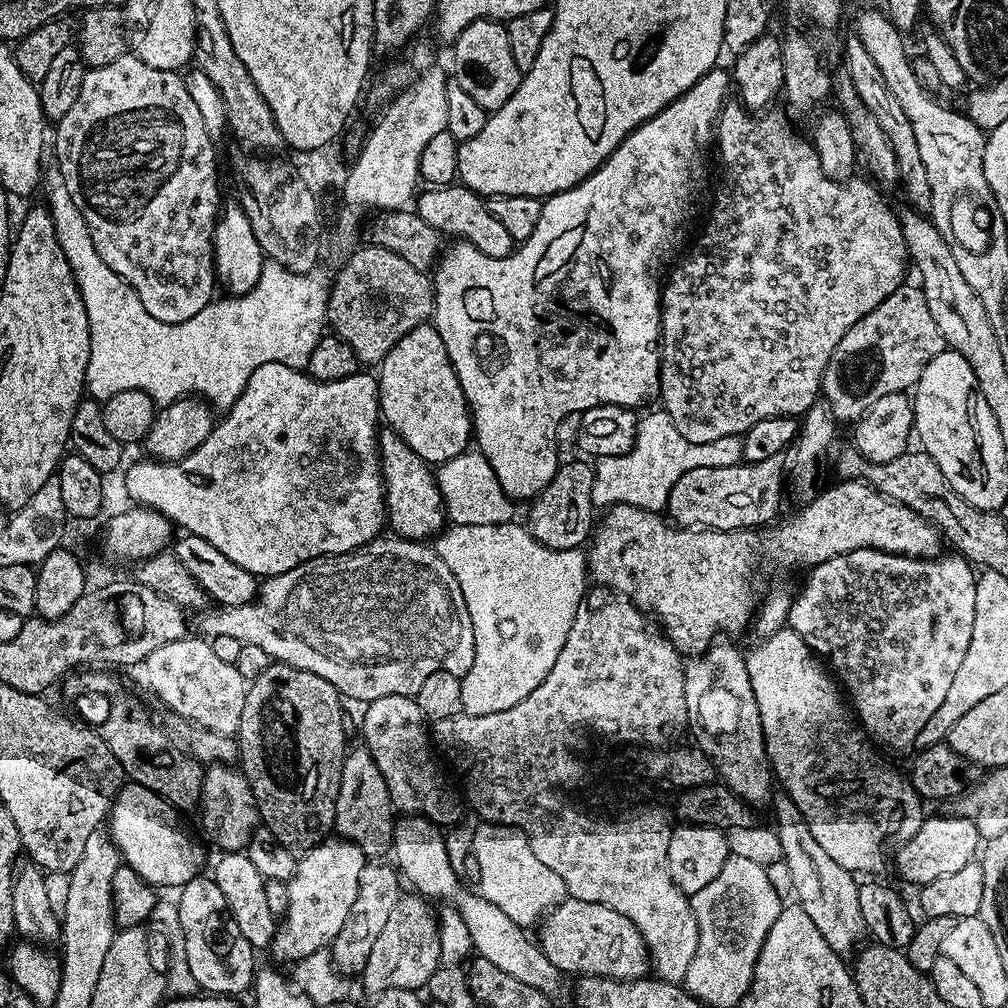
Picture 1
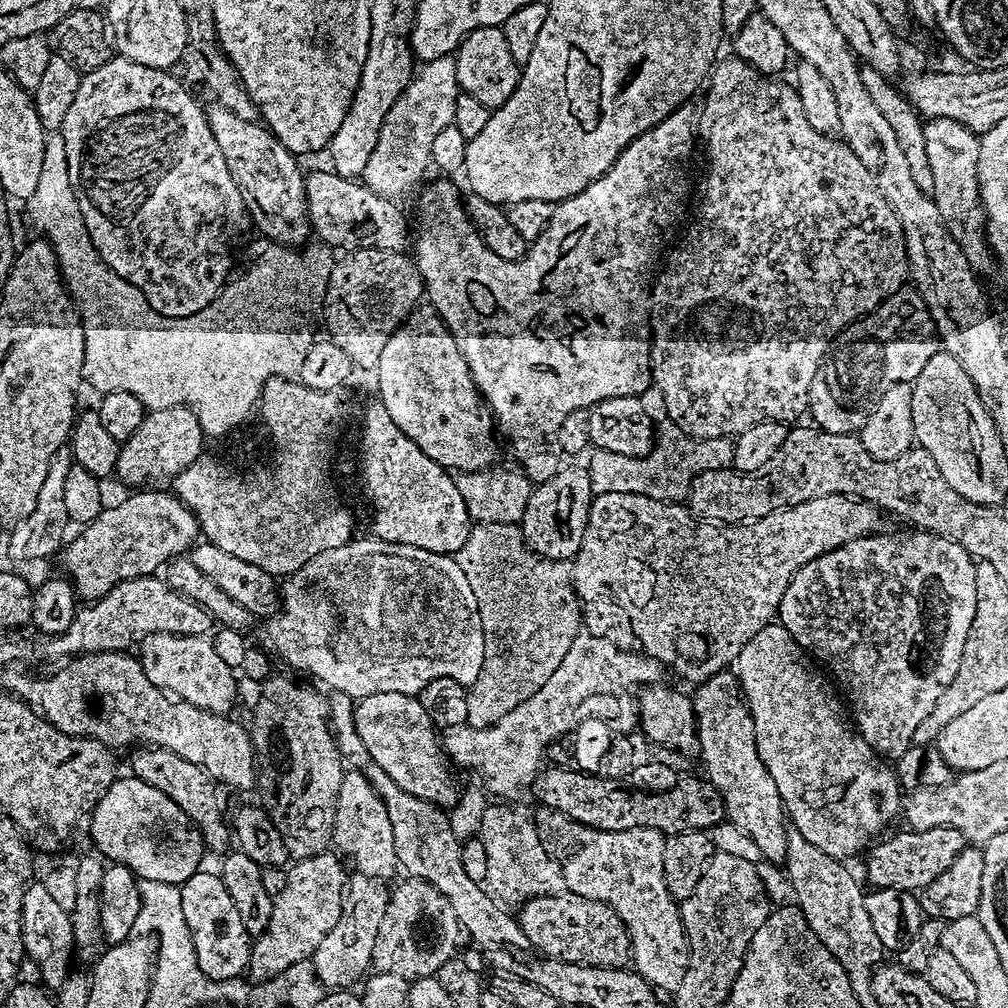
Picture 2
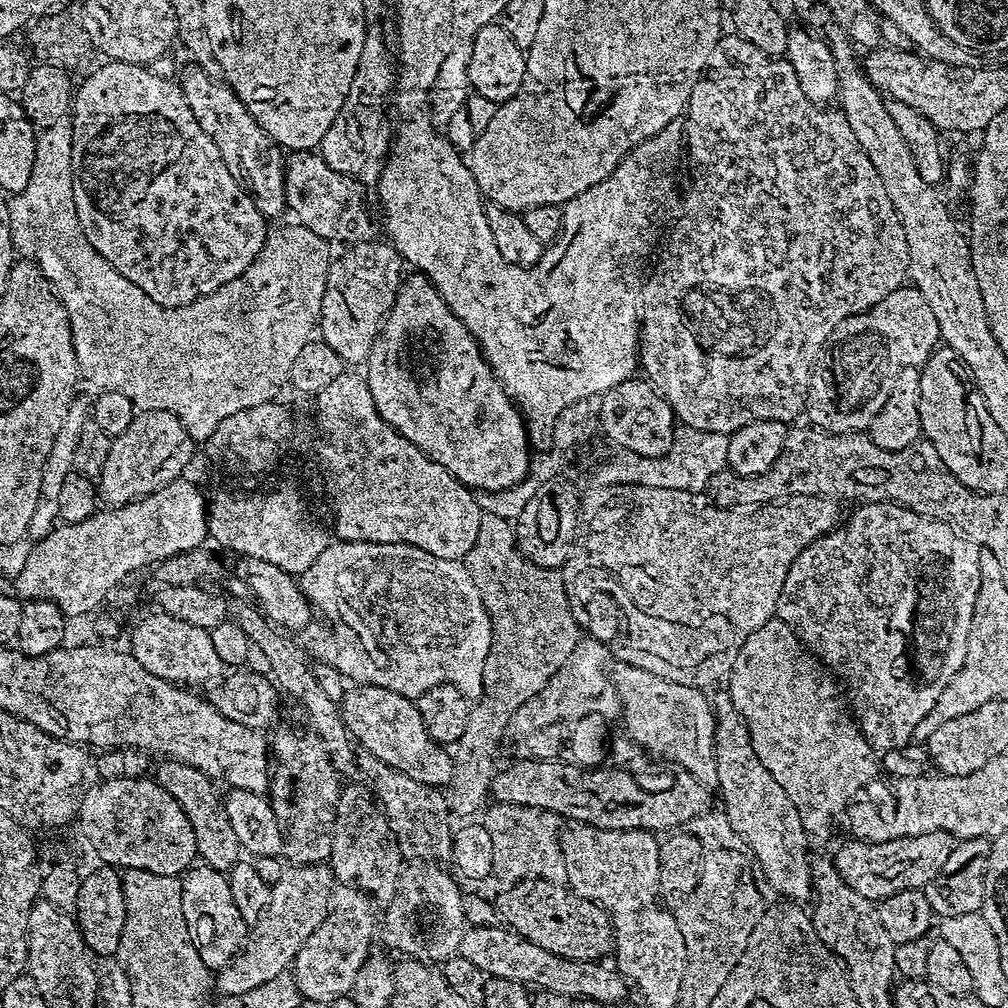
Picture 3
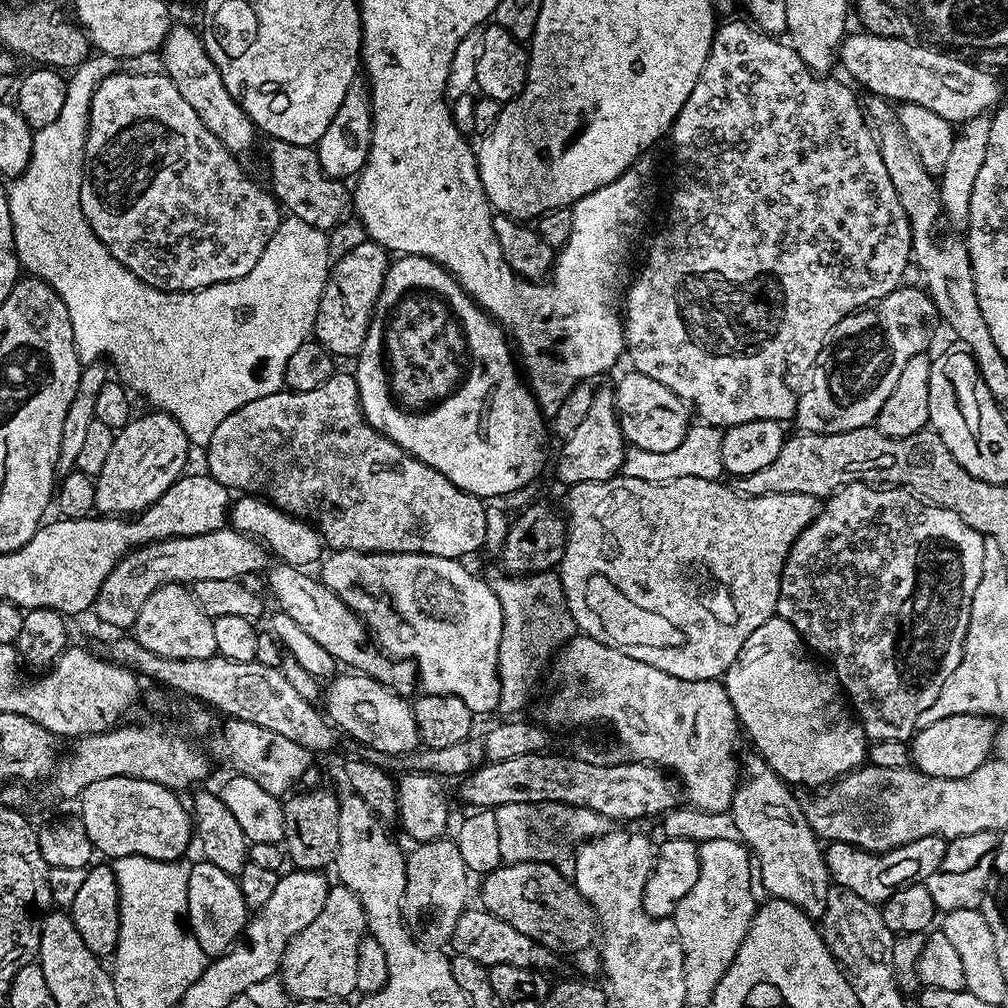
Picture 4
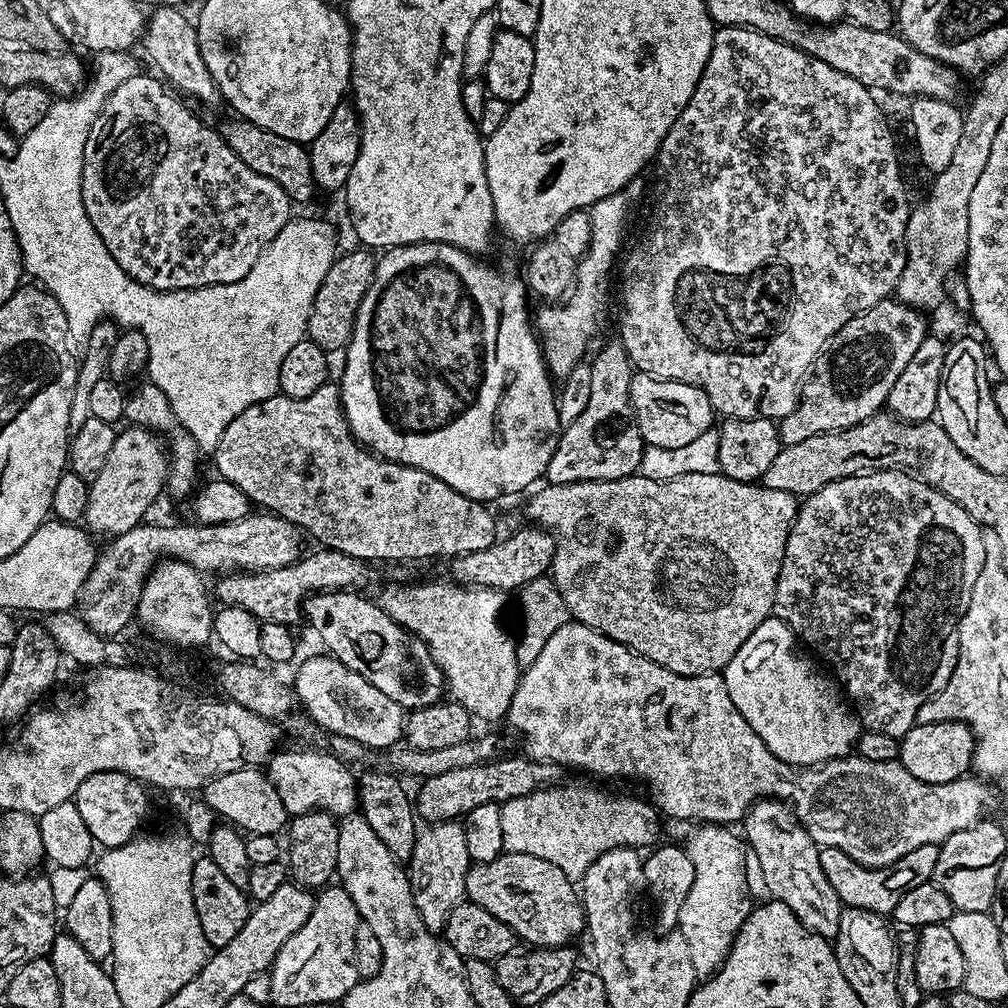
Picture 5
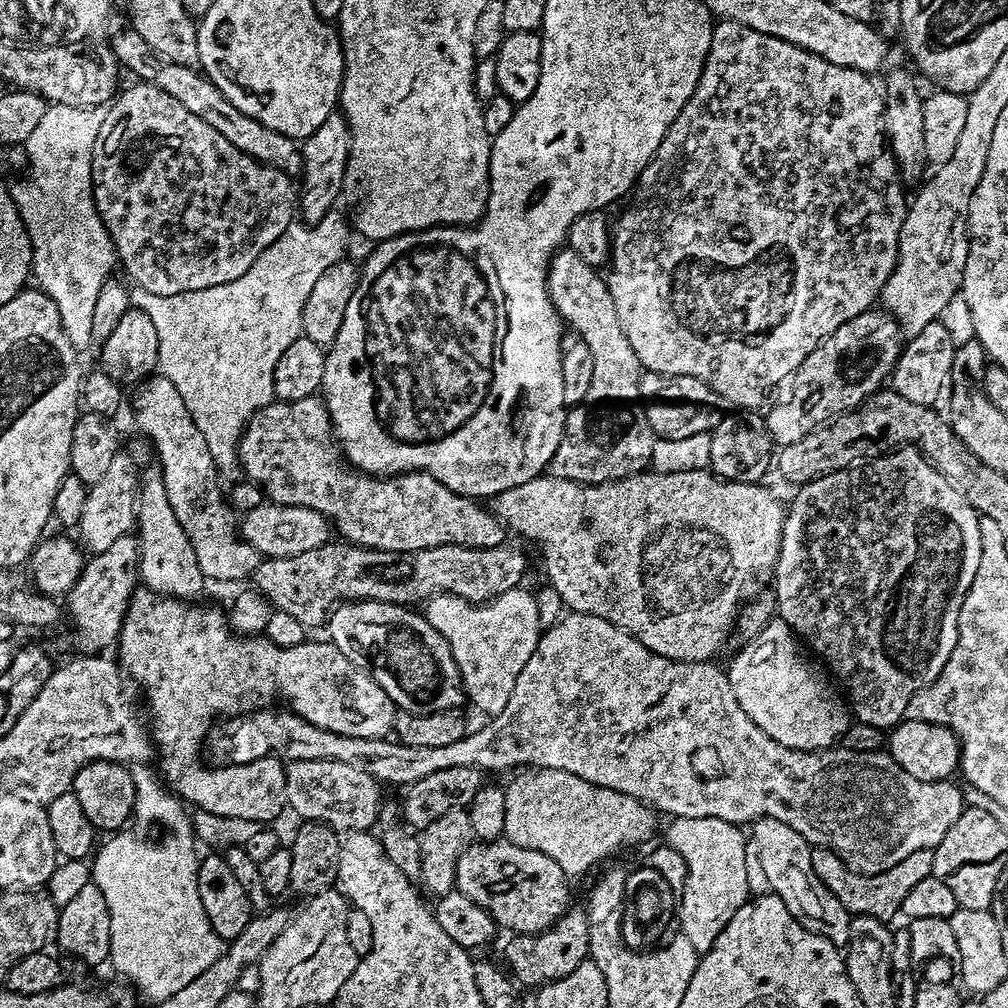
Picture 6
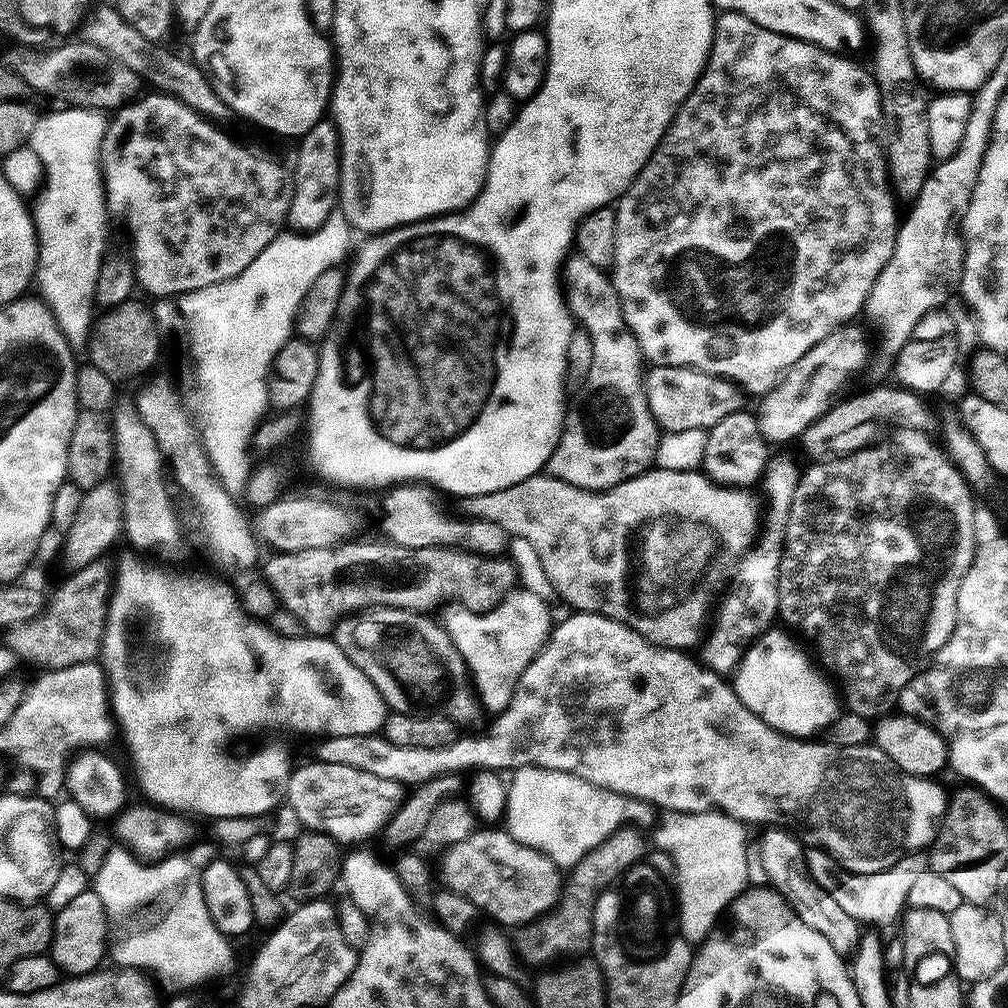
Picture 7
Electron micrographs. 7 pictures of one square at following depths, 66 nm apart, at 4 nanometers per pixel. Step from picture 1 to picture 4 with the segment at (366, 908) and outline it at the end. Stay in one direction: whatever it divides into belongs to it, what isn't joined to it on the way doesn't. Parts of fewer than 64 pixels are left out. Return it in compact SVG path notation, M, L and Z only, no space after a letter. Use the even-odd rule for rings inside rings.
M329 887L322 914L286 946L278 975L289 997L293 1001L351 997L356 992L354 973L358 967L358 944L365 935L362 902L358 902L356 895L346 887Z

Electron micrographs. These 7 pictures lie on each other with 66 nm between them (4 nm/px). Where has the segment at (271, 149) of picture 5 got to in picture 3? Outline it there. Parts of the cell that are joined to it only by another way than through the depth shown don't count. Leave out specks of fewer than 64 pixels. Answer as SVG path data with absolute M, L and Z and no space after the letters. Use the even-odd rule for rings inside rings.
M315 151L287 153L284 161L284 202L289 213L296 215L295 223L301 228L318 234L318 238L335 242L345 240L345 245L367 244L375 241L378 224L368 213L364 201L364 188L355 176L343 176L330 170Z

